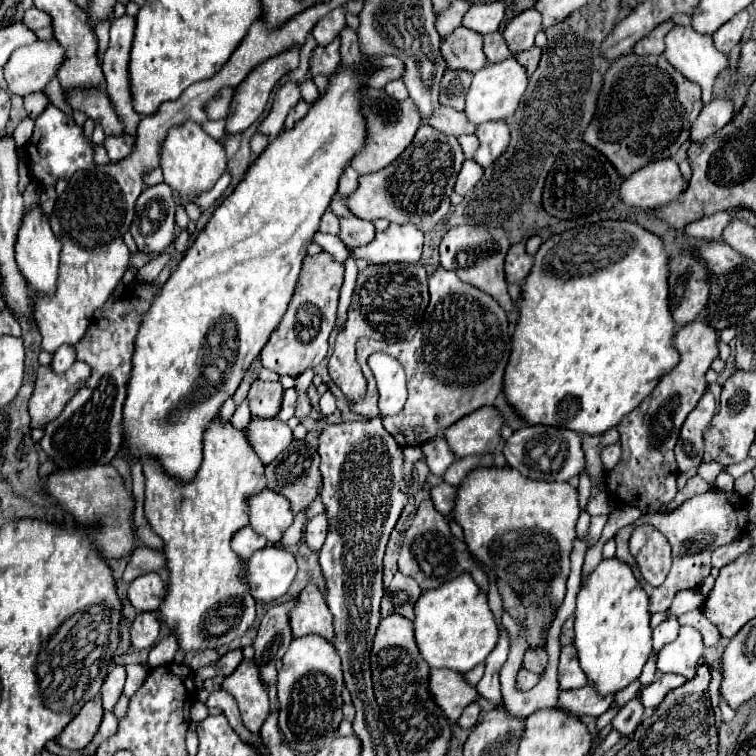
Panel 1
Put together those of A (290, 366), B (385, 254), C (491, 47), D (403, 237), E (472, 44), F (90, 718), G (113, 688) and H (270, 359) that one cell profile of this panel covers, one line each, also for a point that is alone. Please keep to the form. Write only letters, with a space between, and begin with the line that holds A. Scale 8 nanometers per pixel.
A H
B D
C
E
F
G

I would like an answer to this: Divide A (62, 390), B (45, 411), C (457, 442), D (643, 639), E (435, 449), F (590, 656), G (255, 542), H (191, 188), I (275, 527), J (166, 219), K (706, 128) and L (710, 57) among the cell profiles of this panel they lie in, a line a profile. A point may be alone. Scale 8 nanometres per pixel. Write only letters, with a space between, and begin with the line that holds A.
A B
C
D F
E
G
H
I
J
K
L

